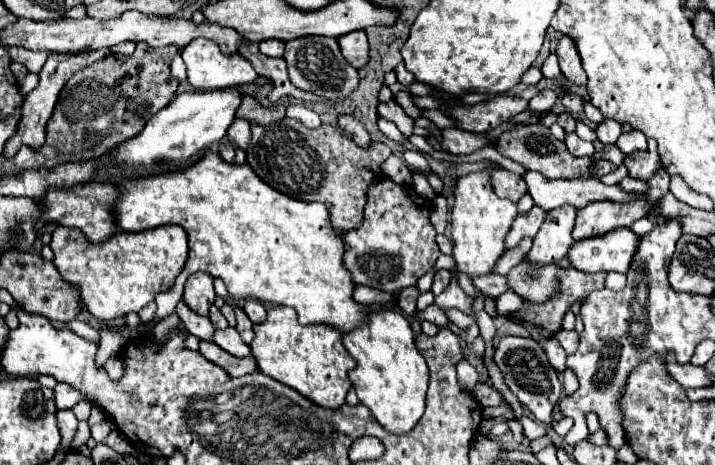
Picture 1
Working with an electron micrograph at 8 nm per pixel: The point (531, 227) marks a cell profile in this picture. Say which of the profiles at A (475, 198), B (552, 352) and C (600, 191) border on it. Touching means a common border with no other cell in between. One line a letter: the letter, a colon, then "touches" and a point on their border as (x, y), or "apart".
A: touches (509, 231)
B: apart
C: touches (541, 208)

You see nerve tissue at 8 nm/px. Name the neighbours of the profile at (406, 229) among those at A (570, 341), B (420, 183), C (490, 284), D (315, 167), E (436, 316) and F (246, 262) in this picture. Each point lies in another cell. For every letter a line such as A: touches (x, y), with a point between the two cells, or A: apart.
A: apart
B: touches (421, 195)
C: apart
D: touches (364, 207)
E: apart
F: touches (344, 264)

